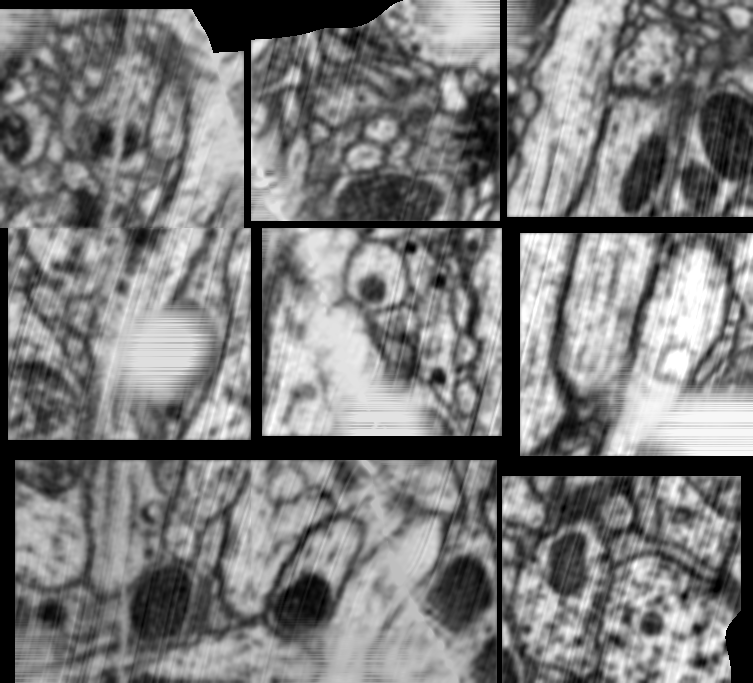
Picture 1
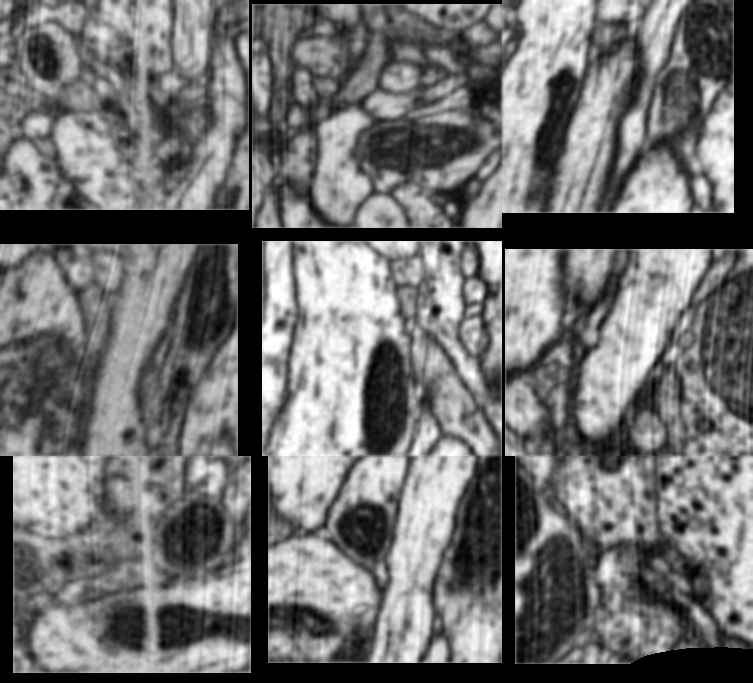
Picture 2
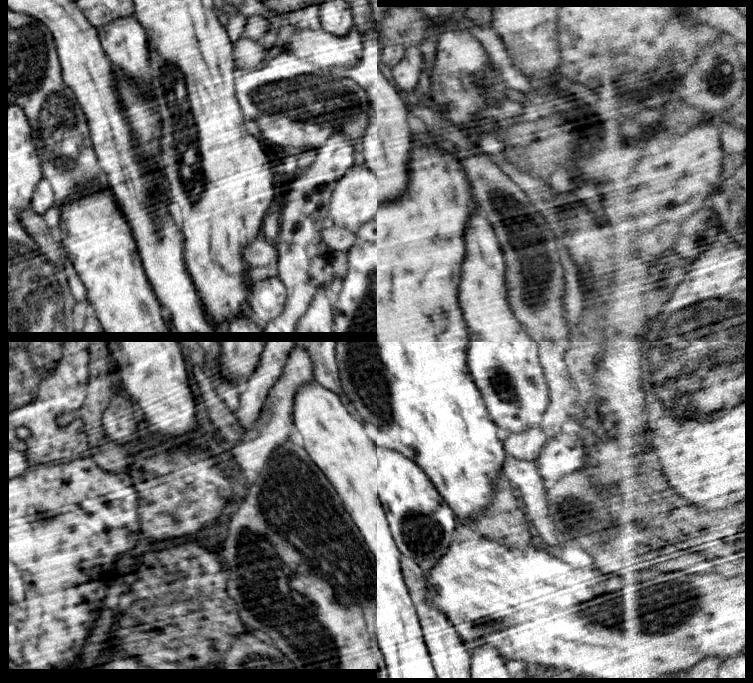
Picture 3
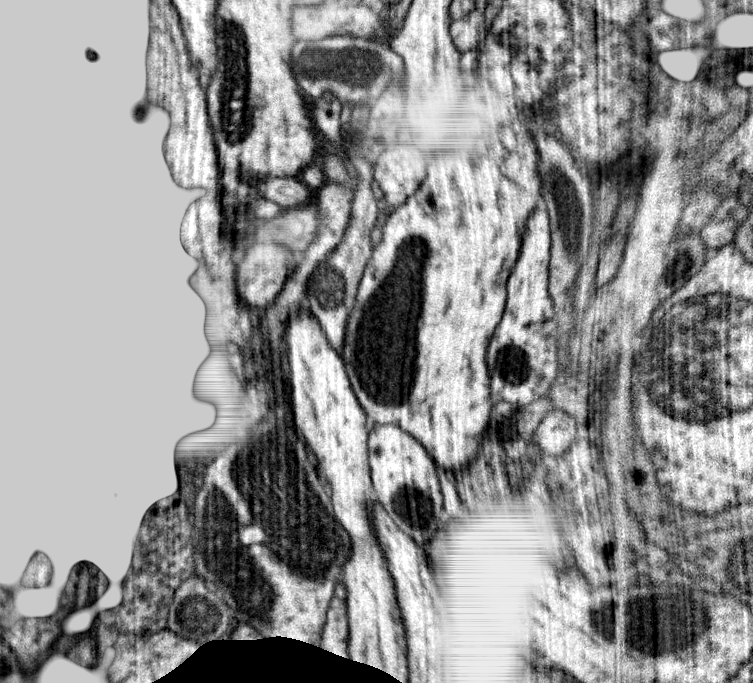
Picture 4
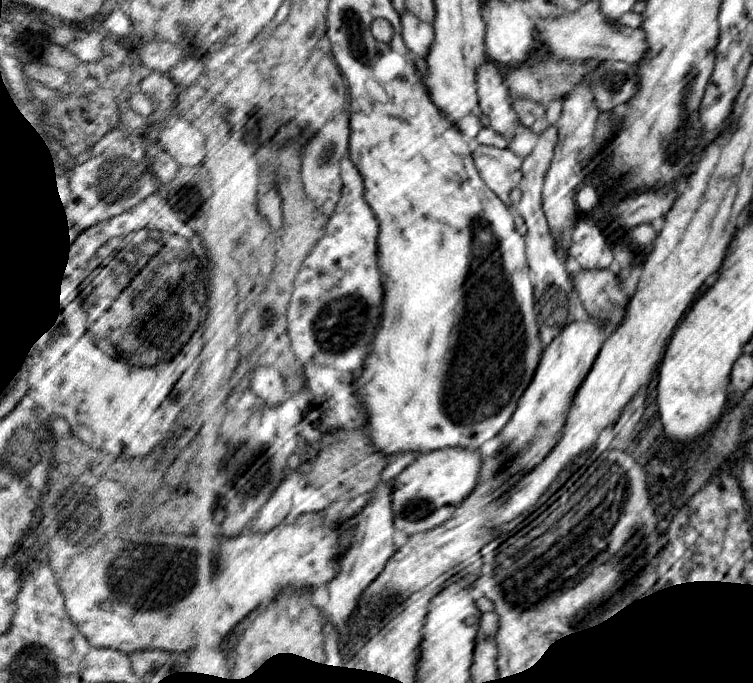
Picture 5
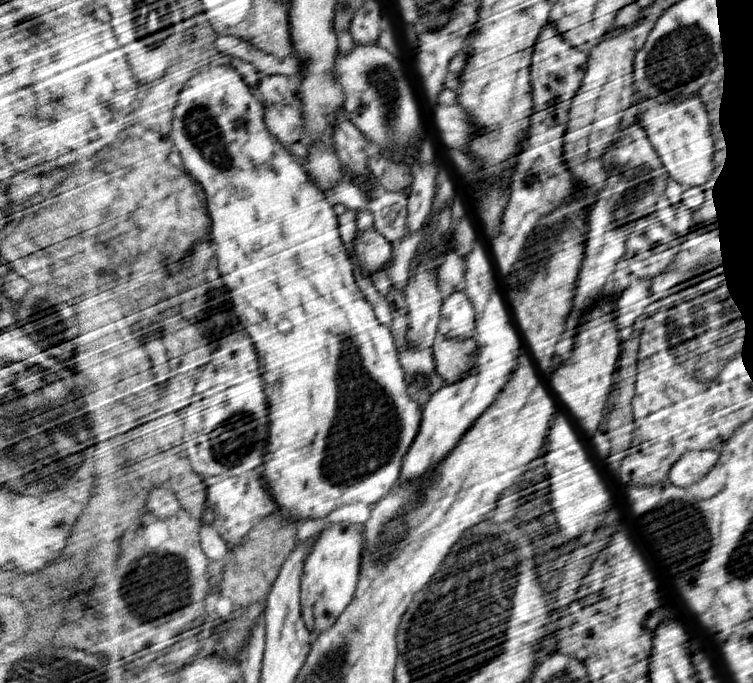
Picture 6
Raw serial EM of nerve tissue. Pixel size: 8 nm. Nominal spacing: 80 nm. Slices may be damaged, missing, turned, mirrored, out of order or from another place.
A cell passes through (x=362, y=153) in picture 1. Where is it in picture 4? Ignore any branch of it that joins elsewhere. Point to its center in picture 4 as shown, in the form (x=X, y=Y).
(x=364, y=15)

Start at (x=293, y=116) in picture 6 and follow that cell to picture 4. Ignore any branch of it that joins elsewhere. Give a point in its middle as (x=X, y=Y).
(x=466, y=32)

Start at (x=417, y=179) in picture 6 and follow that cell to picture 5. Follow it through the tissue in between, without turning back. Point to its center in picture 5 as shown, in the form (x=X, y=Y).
(x=554, y=303)

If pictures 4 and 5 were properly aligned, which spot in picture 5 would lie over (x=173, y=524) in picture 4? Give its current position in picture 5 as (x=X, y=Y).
(x=683, y=548)

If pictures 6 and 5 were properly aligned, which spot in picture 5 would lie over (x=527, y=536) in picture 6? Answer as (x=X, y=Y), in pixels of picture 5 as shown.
(x=633, y=472)

